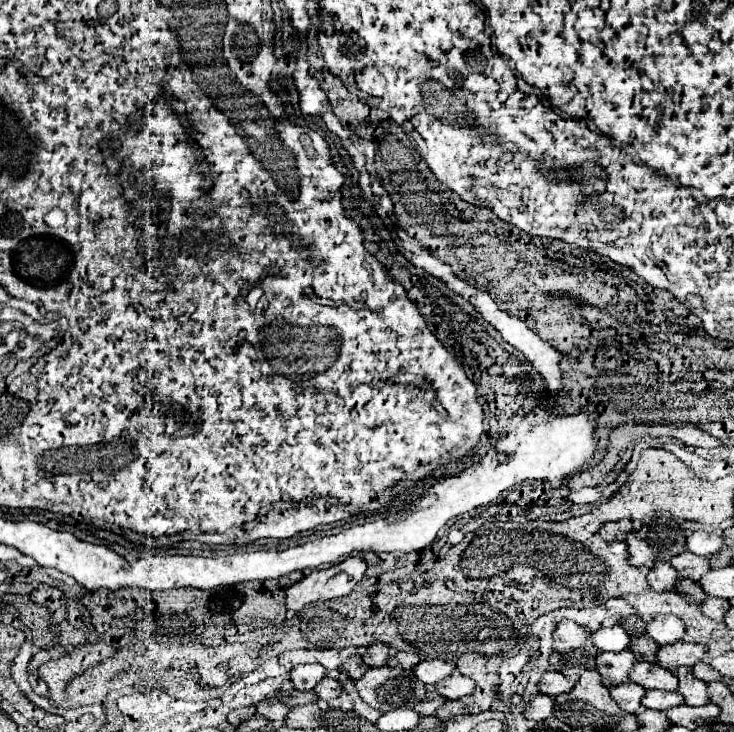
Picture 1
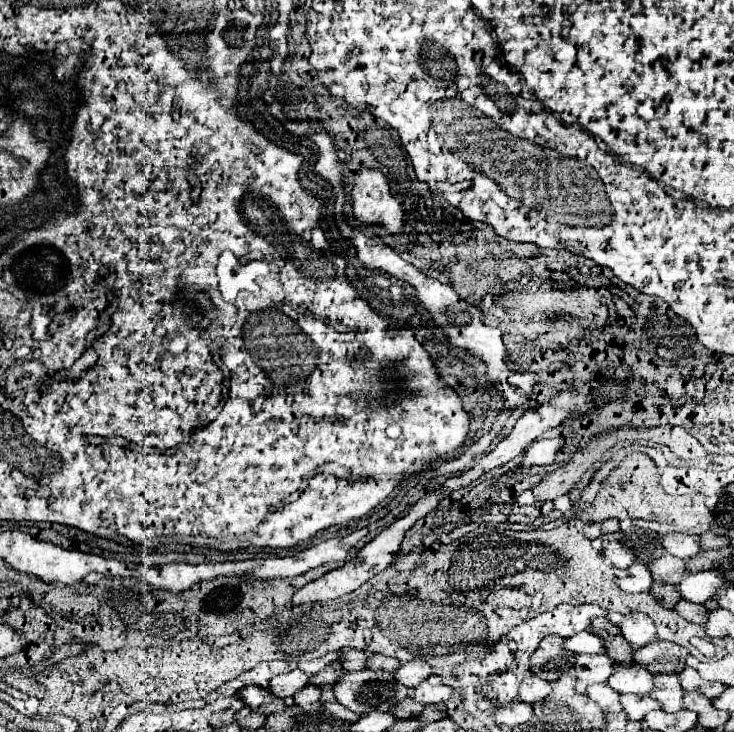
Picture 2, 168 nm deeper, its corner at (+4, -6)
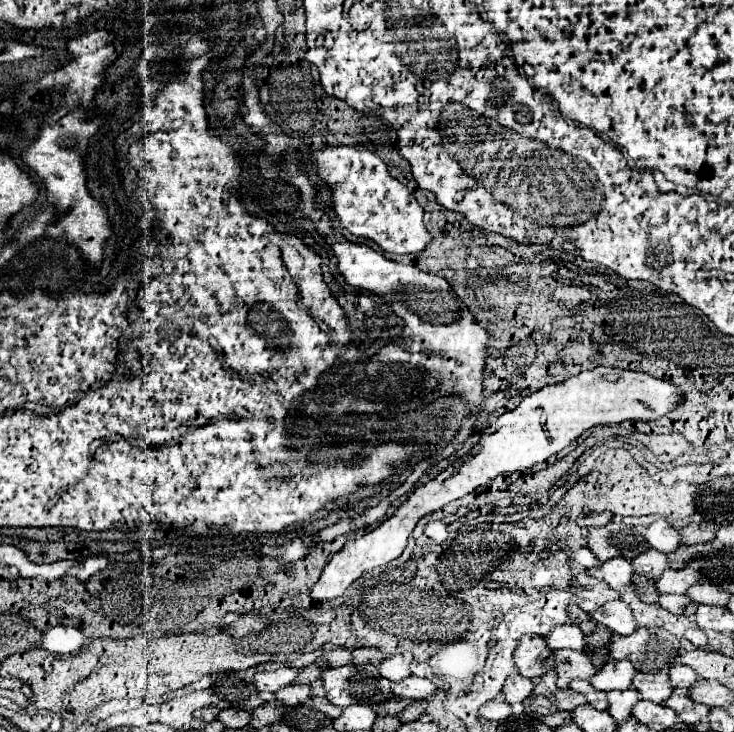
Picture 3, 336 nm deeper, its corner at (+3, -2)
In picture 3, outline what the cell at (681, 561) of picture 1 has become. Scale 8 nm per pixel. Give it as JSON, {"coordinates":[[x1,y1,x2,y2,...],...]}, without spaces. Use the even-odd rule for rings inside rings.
{"coordinates":[[649,549,641,555,637,555,631,563,635,567,635,573,655,579,655,577,659,577,659,573,663,573,663,569,667,569,667,555,659,553,657,549]]}

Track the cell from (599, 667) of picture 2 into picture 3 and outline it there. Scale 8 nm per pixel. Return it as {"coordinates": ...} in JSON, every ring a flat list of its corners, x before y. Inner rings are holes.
{"coordinates":[[559,649,555,655,555,667,559,681,557,685,565,689,575,679,591,679,597,673,597,667,591,661,587,651,573,651,573,649]]}

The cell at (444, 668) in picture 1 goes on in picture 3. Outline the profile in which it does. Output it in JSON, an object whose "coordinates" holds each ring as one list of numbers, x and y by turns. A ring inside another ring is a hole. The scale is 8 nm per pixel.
{"coordinates":[[409,651,395,653,395,655,389,655,381,663,379,673,381,673,381,677,385,677,389,681,403,681,403,679,411,677,411,663,413,663,413,655]]}

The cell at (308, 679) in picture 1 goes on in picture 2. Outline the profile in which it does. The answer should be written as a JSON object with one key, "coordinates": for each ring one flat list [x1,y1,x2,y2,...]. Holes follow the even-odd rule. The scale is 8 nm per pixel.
{"coordinates":[[294,669,290,673,282,673,282,675,272,677,268,689,274,697,286,699,286,697,294,697,294,693,306,685,308,685,308,675,300,669]]}

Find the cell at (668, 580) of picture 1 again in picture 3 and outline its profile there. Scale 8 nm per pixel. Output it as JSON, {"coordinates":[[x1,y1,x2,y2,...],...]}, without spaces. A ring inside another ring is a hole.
{"coordinates":[[615,557,611,561,601,563,599,567,591,567,589,569,589,575,597,577,597,579,603,579,615,591,619,591,621,587,629,585,633,573,635,571,631,569,631,561,629,559,623,559,623,557]]}

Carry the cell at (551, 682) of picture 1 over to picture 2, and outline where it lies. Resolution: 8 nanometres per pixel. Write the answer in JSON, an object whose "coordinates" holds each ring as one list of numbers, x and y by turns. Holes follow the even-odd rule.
{"coordinates":[[526,677,520,681,520,689,518,689,518,699,522,703,536,703,536,701,542,701,546,699,546,695,552,691,550,683,540,679,540,677]]}

